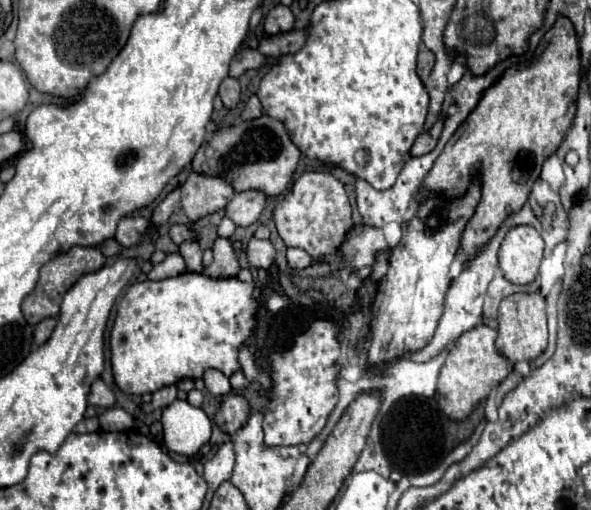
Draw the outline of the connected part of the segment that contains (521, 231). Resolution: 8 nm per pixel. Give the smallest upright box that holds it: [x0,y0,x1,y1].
[498,224,544,284]

